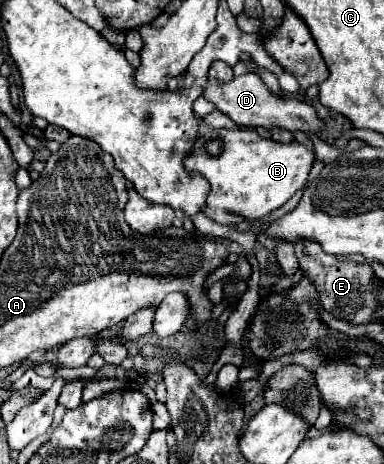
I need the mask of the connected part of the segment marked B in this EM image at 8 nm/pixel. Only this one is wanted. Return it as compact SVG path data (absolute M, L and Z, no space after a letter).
M219 129L209 135L203 133L191 155L183 161L187 171L197 171L211 183L205 215L231 227L239 217L259 219L283 207L299 189L305 187L313 163L315 151L307 149L303 143L265 139L255 129Z

